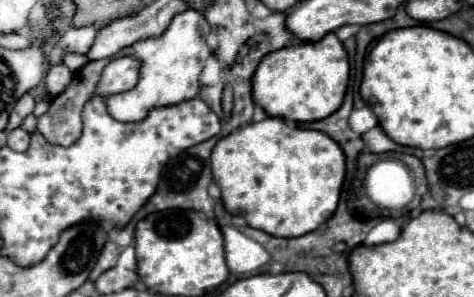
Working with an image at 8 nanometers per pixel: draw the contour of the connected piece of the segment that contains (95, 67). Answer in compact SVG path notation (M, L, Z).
M101 59L101 61L91 61L87 63L81 71L77 71L73 75L73 81L71 85L61 93L57 95L53 101L51 101L51 107L45 115L39 117L39 133L53 145L73 145L79 137L81 137L81 111L83 111L83 105L87 103L87 99L91 99L95 95L95 89L97 89L97 83L99 83L99 77L101 77L101 71L105 69L105 65L109 63L111 59Z

